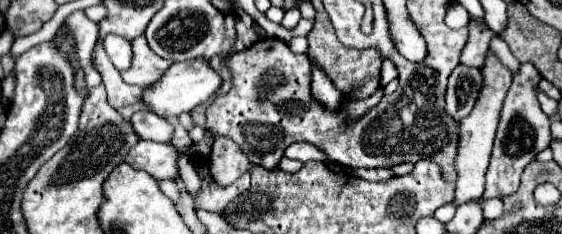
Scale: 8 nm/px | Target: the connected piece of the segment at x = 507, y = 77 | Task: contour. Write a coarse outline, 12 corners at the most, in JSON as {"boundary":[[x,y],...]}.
{"boundary":[[491,52],[483,88],[459,120],[453,204],[481,200],[487,160],[511,84]]}

